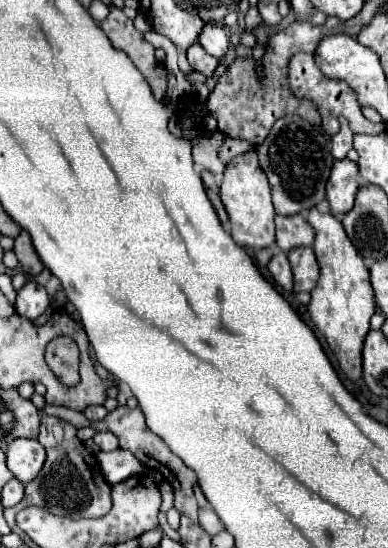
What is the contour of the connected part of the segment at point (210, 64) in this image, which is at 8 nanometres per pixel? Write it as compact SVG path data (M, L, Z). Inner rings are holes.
M195 43L195 45L189 47L187 59L189 59L189 65L191 65L195 71L203 73L207 79L213 77L215 67L217 67L217 59L211 57L211 55L207 55L199 43Z

